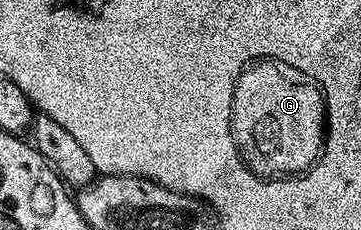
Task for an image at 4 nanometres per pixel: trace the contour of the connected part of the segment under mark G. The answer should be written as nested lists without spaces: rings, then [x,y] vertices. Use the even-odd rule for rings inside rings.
[[[258,59],[242,70],[236,83],[236,91],[232,99],[232,119],[230,125],[234,129],[234,142],[238,145],[241,160],[246,162],[251,172],[262,177],[293,175],[305,172],[310,168],[310,145],[314,151],[321,150],[324,141],[321,136],[310,141],[310,133],[325,132],[326,98],[322,86],[296,67],[283,61]]]

